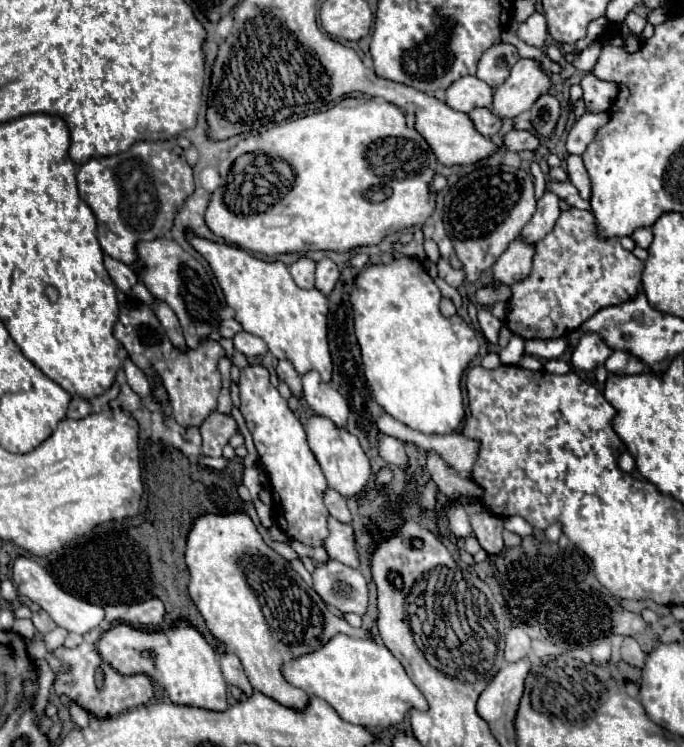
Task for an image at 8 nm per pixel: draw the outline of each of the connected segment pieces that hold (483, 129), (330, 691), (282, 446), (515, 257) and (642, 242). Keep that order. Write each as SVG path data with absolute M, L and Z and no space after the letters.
M474 109L468 113L468 117L472 119L476 131L484 137L492 137L494 133L498 133L498 129L502 125L502 121L494 113L490 113L488 109Z
M336 635L318 651L286 663L282 673L288 683L304 689L310 697L328 701L348 723L366 725L370 729L388 729L402 723L412 709L428 709L424 695L410 681L402 663L384 645L368 639Z
M260 365L242 369L240 375L240 413L254 439L258 459L272 481L272 517L274 523L294 541L308 547L322 547L328 537L328 509L324 505L324 491L328 489L326 477L306 443L306 431L298 417L290 411L286 399L270 383L268 371Z
M518 237L504 253L502 257L494 263L494 285L514 285L522 279L528 277L530 267L532 267L532 257L534 257L534 247L528 243L522 243Z
M636 229L632 233L632 241L642 247L642 249L648 249L648 245L652 243L652 231L650 229Z

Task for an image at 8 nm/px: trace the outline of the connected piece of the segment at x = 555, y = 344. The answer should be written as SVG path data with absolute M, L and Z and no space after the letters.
M568 337L558 339L530 339L526 341L526 355L542 357L542 359L558 359L570 347Z

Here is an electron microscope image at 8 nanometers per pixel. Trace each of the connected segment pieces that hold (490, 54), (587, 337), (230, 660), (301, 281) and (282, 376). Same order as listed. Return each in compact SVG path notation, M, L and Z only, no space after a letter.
M498 43L490 47L490 51L486 51L478 61L478 77L486 81L492 89L496 89L510 75L510 69L518 59L520 55L514 45Z
M584 333L574 347L572 353L572 367L582 371L594 371L598 365L610 357L612 349L594 333Z
M230 651L224 653L220 657L220 665L222 665L222 673L224 673L224 679L228 681L228 685L234 685L234 687L242 689L244 695L248 695L248 697L254 693L248 677L244 675L242 663L240 663L240 659L234 653L230 653Z
M300 257L296 263L290 265L290 275L292 275L292 279L296 281L298 287L312 289L314 277L316 277L316 263L308 257Z
M282 359L282 361L278 363L278 367L276 367L276 373L278 373L278 379L284 381L284 383L292 389L294 397L300 399L300 397L302 397L302 383L300 383L300 375L296 373L294 365L292 365L288 359Z

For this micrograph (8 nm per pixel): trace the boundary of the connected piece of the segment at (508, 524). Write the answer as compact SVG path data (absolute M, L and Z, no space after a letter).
M514 515L514 517L506 517L506 519L504 519L504 527L506 527L508 531L518 533L520 537L528 537L528 535L532 533L532 525L530 525L526 519L518 517L518 515Z

